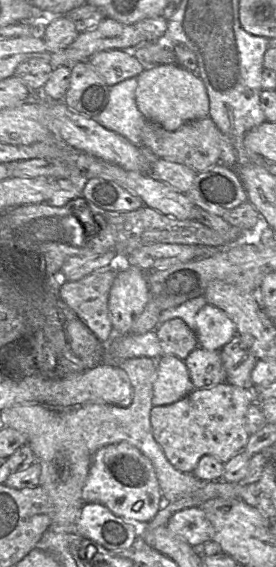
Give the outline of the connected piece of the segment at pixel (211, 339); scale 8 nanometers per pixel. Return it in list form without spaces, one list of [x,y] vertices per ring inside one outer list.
[[[211,304],[198,311],[195,322],[199,347],[207,350],[220,350],[236,334],[234,322],[223,310]]]

